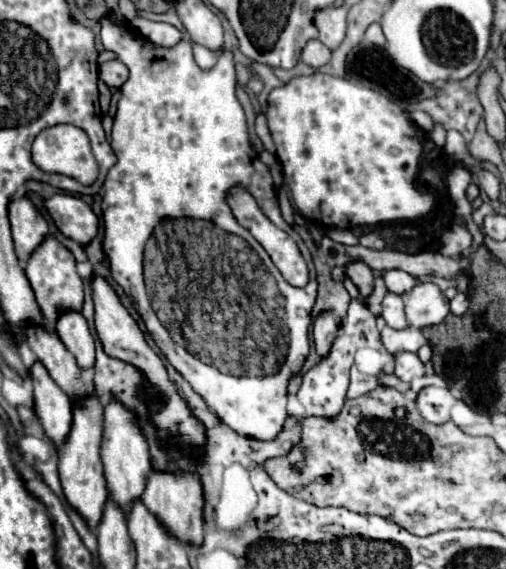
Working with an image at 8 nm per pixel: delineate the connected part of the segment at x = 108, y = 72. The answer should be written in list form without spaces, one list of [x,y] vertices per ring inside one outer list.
[[[110,60],[100,64],[100,80],[110,88],[120,88],[128,80],[128,68],[120,60]]]

